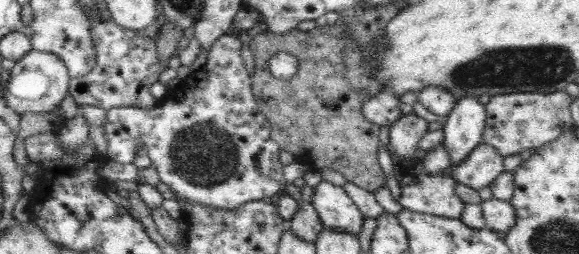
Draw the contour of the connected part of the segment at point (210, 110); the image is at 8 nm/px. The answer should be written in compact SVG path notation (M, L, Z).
M228 33L218 39L215 42L209 54L208 61L199 70L196 70L189 75L184 81L180 81L177 85L172 85L168 89L168 93L164 97L163 101L154 109L137 109L135 107L117 107L110 109L109 111L109 124L107 131L105 131L105 137L109 137L110 145L109 153L106 155L107 159L115 159L121 163L135 163L140 155L140 150L143 149L151 158L160 172L160 177L163 182L166 182L171 187L177 196L181 197L185 201L185 205L193 207L197 203L204 204L205 207L219 207L227 211L234 212L239 207L244 206L245 203L251 203L253 201L261 201L265 197L272 198L277 193L283 192L287 187L287 181L285 176L286 166L281 163L281 147L272 139L272 124L268 121L268 117L265 116L265 112L260 109L256 92L254 91L253 77L251 73L247 71L245 67L245 59L243 59L243 43L241 38L237 37L233 33Z

